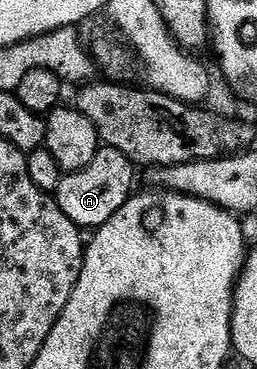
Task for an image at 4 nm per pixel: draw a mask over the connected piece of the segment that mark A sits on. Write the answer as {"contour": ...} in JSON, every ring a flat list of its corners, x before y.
{"contour":[[101,146,99,153,86,165,86,169,69,171,64,176,64,180,58,185,55,193,57,205,74,221,74,225,81,229,95,229,106,225,126,205,126,201,132,198,136,183,137,168,118,149]]}

